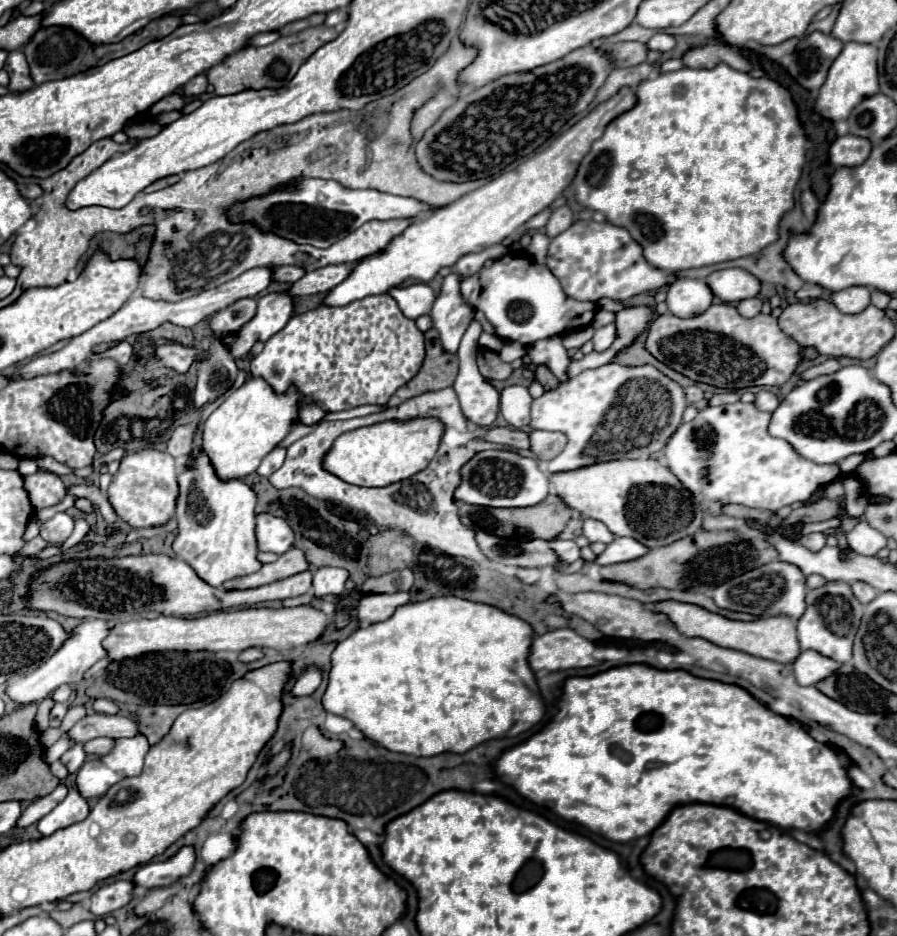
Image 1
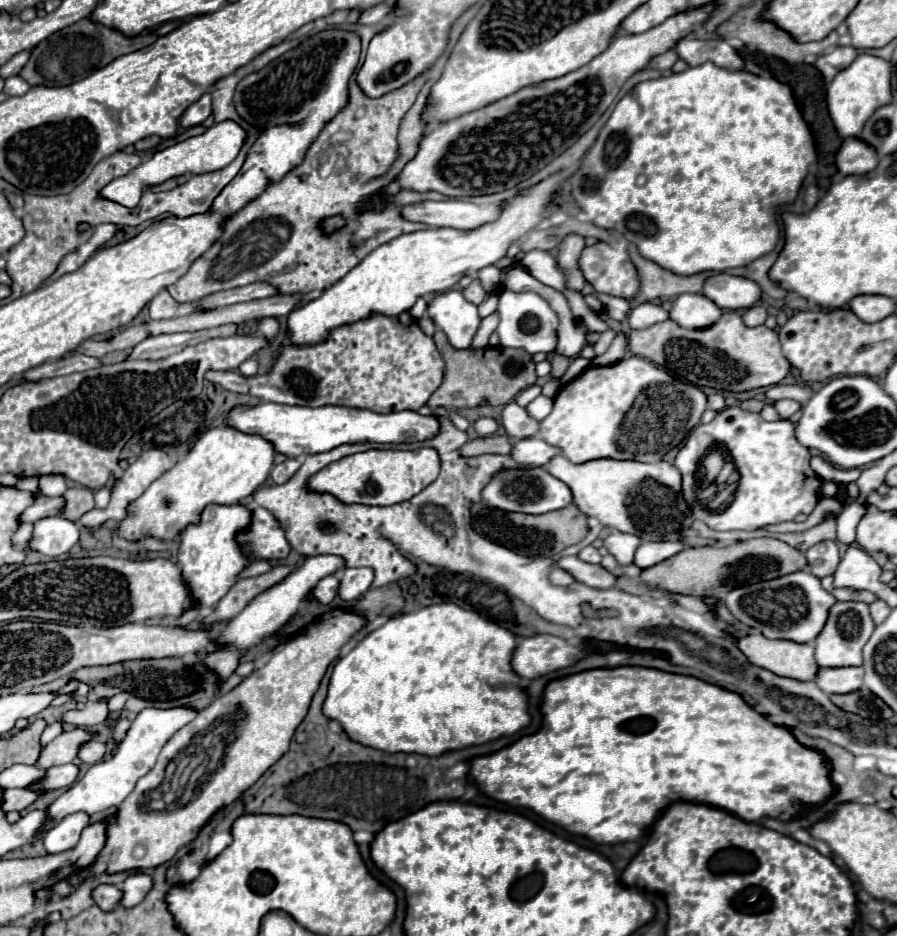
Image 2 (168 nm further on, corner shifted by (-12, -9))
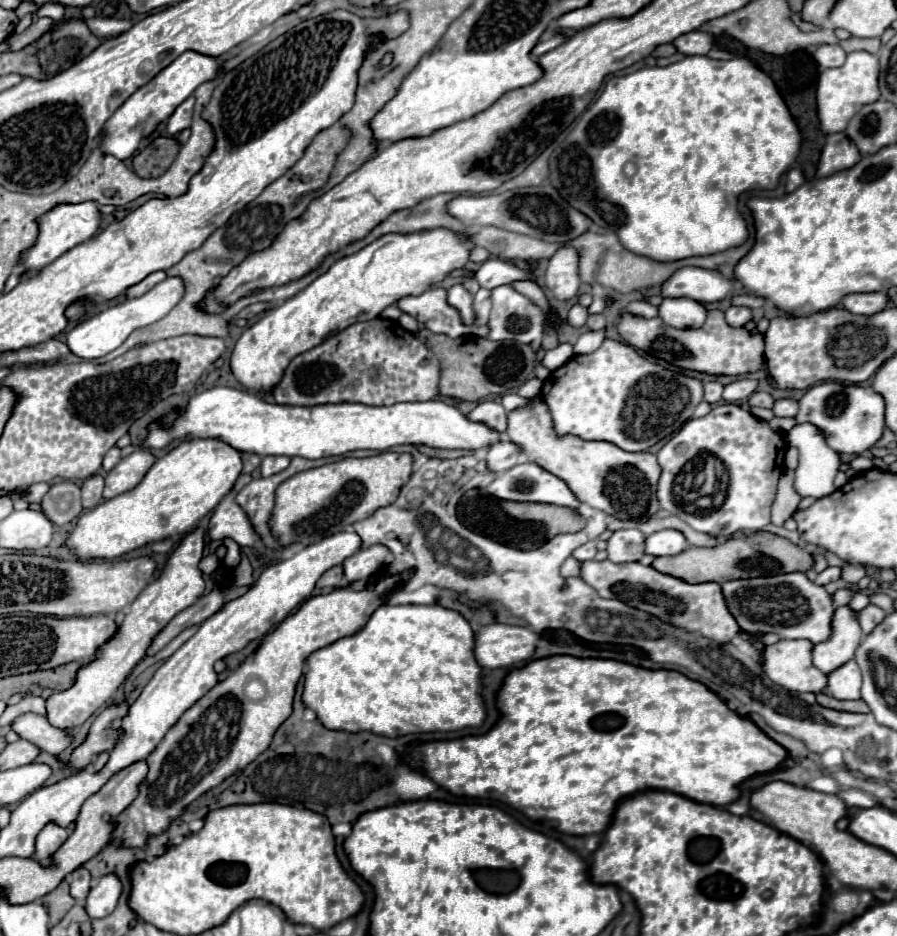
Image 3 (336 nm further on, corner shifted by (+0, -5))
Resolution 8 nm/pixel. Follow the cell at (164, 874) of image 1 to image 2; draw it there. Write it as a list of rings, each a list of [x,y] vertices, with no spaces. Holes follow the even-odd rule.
[[[145,873],[129,875],[129,877],[123,881],[123,897],[121,897],[119,905],[125,907],[125,909],[139,905],[139,903],[143,901],[143,897],[149,893],[149,887],[151,887],[149,875],[145,875]]]

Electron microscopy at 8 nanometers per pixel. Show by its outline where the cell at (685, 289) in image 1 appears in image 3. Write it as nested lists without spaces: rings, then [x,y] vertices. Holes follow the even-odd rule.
[[[665,297],[659,305],[659,317],[677,329],[697,329],[705,323],[707,309],[693,299],[669,299]]]

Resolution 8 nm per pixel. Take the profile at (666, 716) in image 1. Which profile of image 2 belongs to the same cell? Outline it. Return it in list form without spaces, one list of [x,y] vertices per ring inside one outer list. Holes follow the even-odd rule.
[[[613,667],[613,669],[589,669],[573,675],[565,675],[561,679],[553,679],[545,685],[543,691],[543,703],[539,707],[543,715],[543,723],[539,731],[533,735],[525,735],[517,739],[515,743],[483,757],[473,757],[467,765],[471,765],[471,779],[479,787],[479,791],[495,801],[509,803],[515,807],[527,807],[533,809],[539,817],[543,817],[549,823],[555,823],[563,827],[565,831],[573,835],[583,835],[595,843],[623,843],[623,841],[639,841],[645,837],[647,829],[657,821],[661,815],[661,809],[665,809],[673,801],[691,801],[691,803],[703,803],[717,809],[725,809],[733,815],[737,815],[743,821],[759,821],[761,817],[779,817],[783,821],[795,817],[803,803],[819,805],[829,797],[835,789],[829,779],[829,769],[825,763],[825,757],[813,749],[803,747],[797,743],[797,739],[791,735],[789,729],[769,723],[763,715],[759,715],[753,707],[749,707],[743,697],[739,697],[733,691],[727,691],[717,685],[709,685],[697,677],[689,675],[675,675],[665,673],[651,667]]]

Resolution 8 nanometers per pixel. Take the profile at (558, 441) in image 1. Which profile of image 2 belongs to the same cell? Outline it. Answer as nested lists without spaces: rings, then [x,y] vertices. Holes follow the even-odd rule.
[[[529,437],[529,439],[521,439],[513,445],[511,449],[511,459],[515,459],[519,465],[529,465],[529,467],[541,467],[545,463],[549,463],[549,459],[553,455],[561,453],[559,449],[555,449],[553,445],[545,443],[543,439],[537,437]]]

